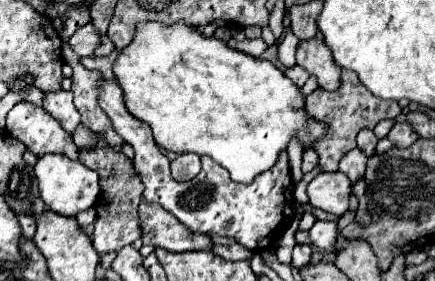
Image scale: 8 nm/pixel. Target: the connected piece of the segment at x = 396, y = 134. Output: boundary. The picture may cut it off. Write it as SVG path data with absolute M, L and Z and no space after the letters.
M402 122L402 124L394 124L386 138L388 138L396 148L408 148L412 142L418 140L418 134L412 130L412 126L410 126L408 122Z

